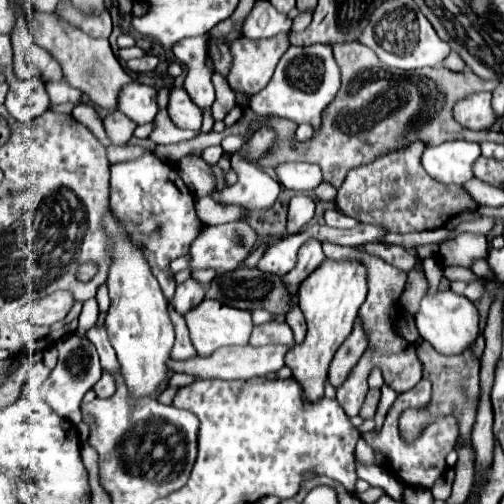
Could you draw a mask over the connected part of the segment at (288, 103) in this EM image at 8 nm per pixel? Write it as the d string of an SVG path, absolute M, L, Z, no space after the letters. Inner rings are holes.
M313 44L305 48L291 46L279 60L271 82L257 94L251 96L249 108L255 114L275 114L295 124L311 124L317 134L321 128L321 114L333 102L339 90L339 68L335 64L331 46Z

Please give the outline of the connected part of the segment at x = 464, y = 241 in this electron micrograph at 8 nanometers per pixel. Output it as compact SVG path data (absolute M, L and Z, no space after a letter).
M459 234L453 240L439 244L441 260L445 266L471 268L477 260L487 260L489 246L487 238L481 234Z

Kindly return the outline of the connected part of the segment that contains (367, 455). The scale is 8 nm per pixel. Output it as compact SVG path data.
M363 438L357 442L357 452L355 454L357 454L357 458L359 458L361 464L377 464L373 450L369 448L369 444Z

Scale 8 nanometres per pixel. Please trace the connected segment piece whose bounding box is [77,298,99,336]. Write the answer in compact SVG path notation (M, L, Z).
M91 298L87 300L87 304L83 306L83 312L79 316L79 326L77 326L77 334L83 336L87 332L89 326L93 326L97 322L97 316L99 316L99 308L97 308L97 300Z

